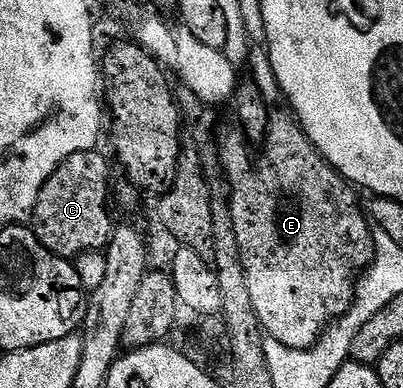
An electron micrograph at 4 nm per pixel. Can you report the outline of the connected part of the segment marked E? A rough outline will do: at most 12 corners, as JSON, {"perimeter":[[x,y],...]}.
{"perimeter":[[291,113],[218,153],[265,335],[305,350],[372,262],[357,191]]}

